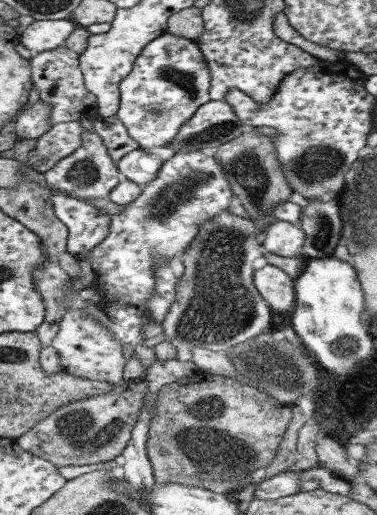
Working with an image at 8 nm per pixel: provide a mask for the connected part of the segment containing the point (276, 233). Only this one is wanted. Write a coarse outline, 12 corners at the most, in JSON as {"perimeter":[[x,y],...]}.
{"perimeter":[[275,220],[261,243],[283,257],[303,256],[305,232]]}

